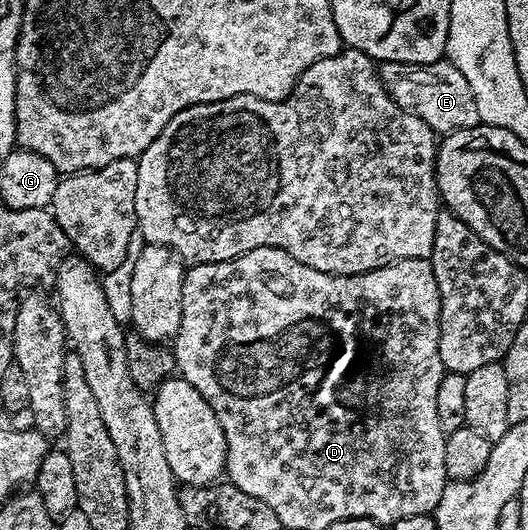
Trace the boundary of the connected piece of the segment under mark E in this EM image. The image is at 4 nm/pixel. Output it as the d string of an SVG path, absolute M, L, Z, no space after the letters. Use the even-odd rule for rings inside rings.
M448 59L430 65L383 61L379 65L379 76L382 87L389 93L389 98L411 115L419 115L419 119L423 119L423 123L427 123L427 127L431 127L438 135L482 124L479 110L475 105L475 96L468 86L467 79Z

